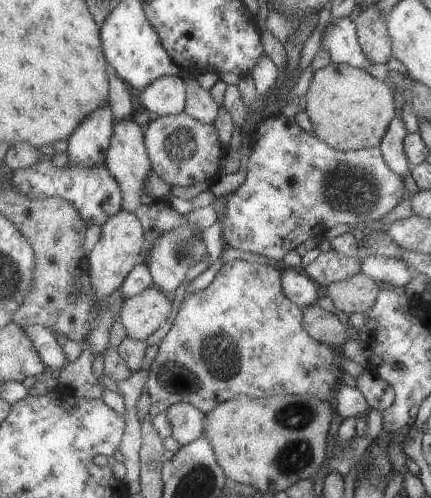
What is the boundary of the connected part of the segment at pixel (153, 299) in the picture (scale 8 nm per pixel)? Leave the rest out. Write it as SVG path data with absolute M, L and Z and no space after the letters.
M154 286L124 298L118 310L126 336L145 341L171 314L171 299Z

